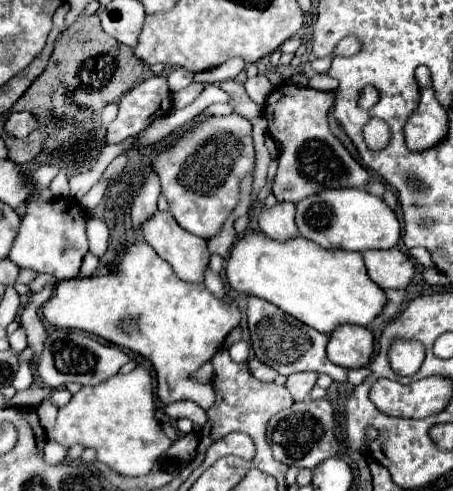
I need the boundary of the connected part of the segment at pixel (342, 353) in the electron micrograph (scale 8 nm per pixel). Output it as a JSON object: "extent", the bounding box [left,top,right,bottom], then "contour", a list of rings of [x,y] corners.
{"extent":[327,323,373,369],"contour":[[[343,323],[329,333],[327,357],[345,369],[365,367],[373,353],[373,335],[367,327]]]}

